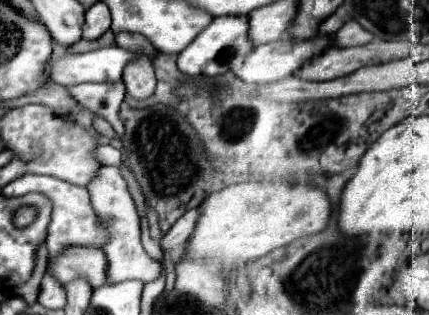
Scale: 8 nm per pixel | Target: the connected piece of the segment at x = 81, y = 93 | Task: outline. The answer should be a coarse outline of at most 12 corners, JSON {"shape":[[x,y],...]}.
{"shape":[[86,83],[68,95],[124,137],[124,83]]}

